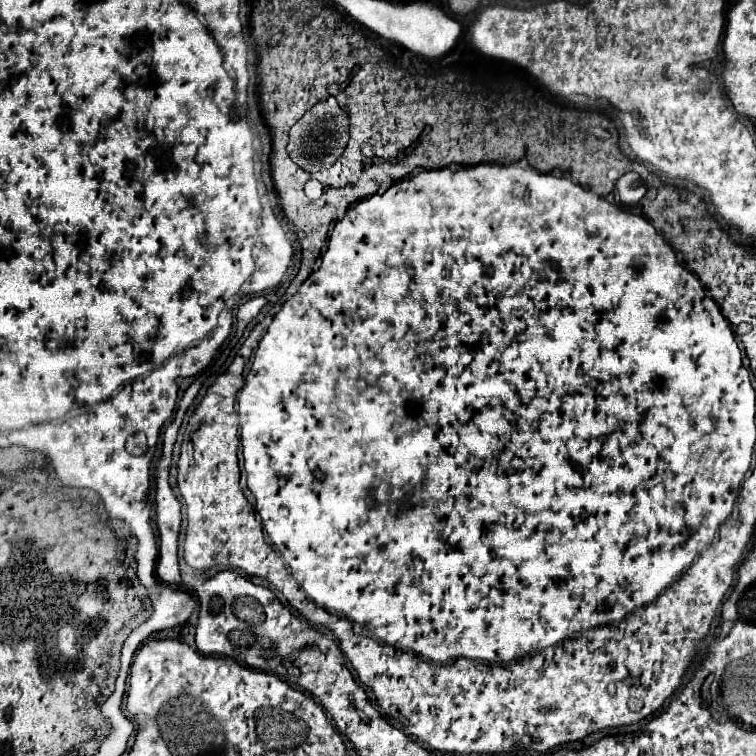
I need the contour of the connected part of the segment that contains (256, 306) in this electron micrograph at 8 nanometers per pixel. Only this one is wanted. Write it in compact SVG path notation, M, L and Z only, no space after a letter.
M257 295L257 297L245 301L245 303L237 309L237 315L235 315L235 317L237 317L237 325L235 325L237 335L241 335L241 333L245 331L245 327L253 321L253 317L263 309L265 303L267 303L267 299L265 299L263 295Z

